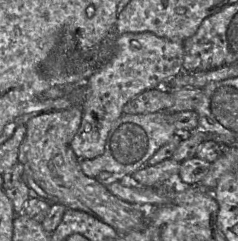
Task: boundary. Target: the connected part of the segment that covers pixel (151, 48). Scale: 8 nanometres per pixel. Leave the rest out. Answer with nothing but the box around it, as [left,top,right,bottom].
[72,32,183,160]

